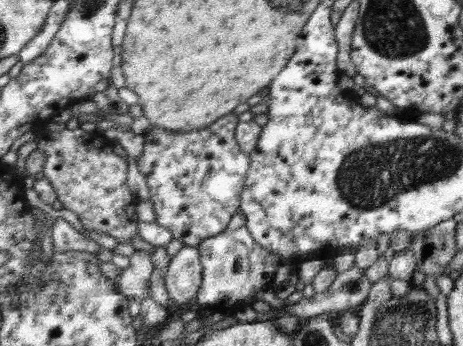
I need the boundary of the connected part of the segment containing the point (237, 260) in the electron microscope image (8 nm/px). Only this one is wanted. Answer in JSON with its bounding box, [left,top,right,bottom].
[195,211,282,315]

